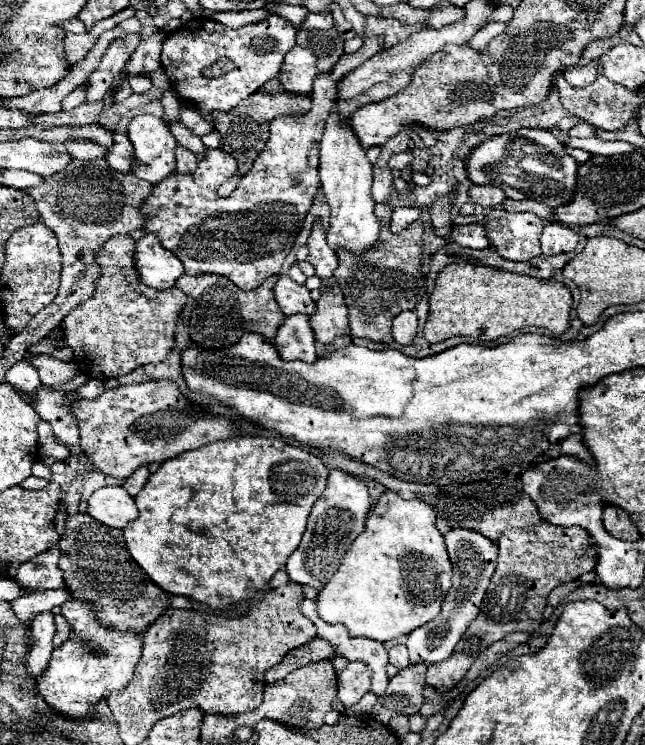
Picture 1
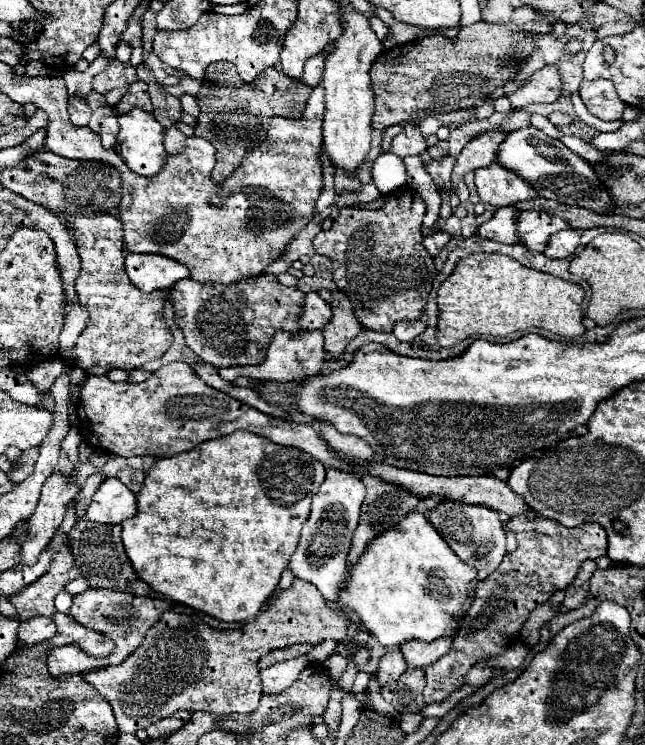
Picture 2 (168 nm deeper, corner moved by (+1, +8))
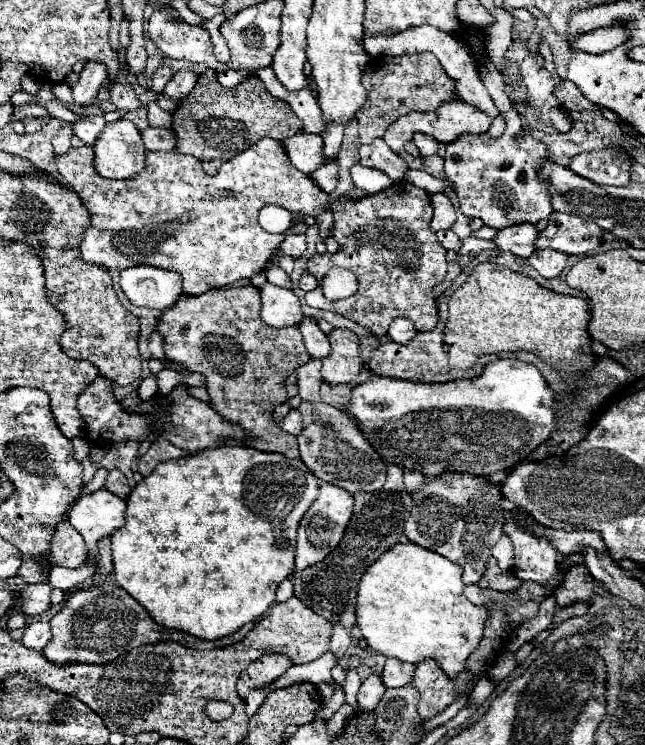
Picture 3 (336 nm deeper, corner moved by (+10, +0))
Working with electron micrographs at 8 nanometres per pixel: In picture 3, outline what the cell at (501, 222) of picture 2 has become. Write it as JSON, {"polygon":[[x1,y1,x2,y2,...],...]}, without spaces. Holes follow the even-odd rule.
{"polygon":[[514,224,498,230,494,238,496,246,504,252,512,252,522,258,530,258,534,254,534,240,538,238,538,228,532,224]]}

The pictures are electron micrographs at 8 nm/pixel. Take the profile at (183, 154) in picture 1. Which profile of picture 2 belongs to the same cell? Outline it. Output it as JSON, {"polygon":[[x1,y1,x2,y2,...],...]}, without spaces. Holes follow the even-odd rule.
{"polygon":[[171,126,171,128,165,130,165,140,163,140,163,144,165,144,165,148,167,148,169,154,179,154,179,152,183,152,185,142,187,142,187,136,185,136,179,128]]}

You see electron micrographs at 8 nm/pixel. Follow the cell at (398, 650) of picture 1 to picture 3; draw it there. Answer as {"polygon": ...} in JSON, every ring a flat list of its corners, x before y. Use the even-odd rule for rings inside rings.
{"polygon":[[376,674,368,676,368,680,364,680,362,686,360,686,360,690,358,690,358,696,356,696,358,706,360,706,364,712,372,712,372,710,378,706,378,702,380,702,384,690,386,690,386,688,384,688,380,676,376,676]]}

